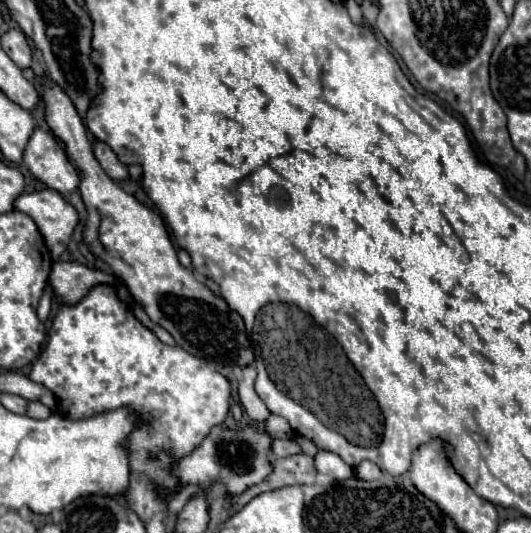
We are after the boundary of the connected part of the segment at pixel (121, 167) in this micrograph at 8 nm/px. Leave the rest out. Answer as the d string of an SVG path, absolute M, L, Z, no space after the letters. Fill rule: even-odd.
M96 140L94 146L92 146L92 152L94 152L96 160L100 162L102 170L104 170L112 180L124 180L124 178L128 178L128 168L126 168L126 164L122 164L122 162L116 158L116 154L112 152L112 148L110 148L108 144Z

